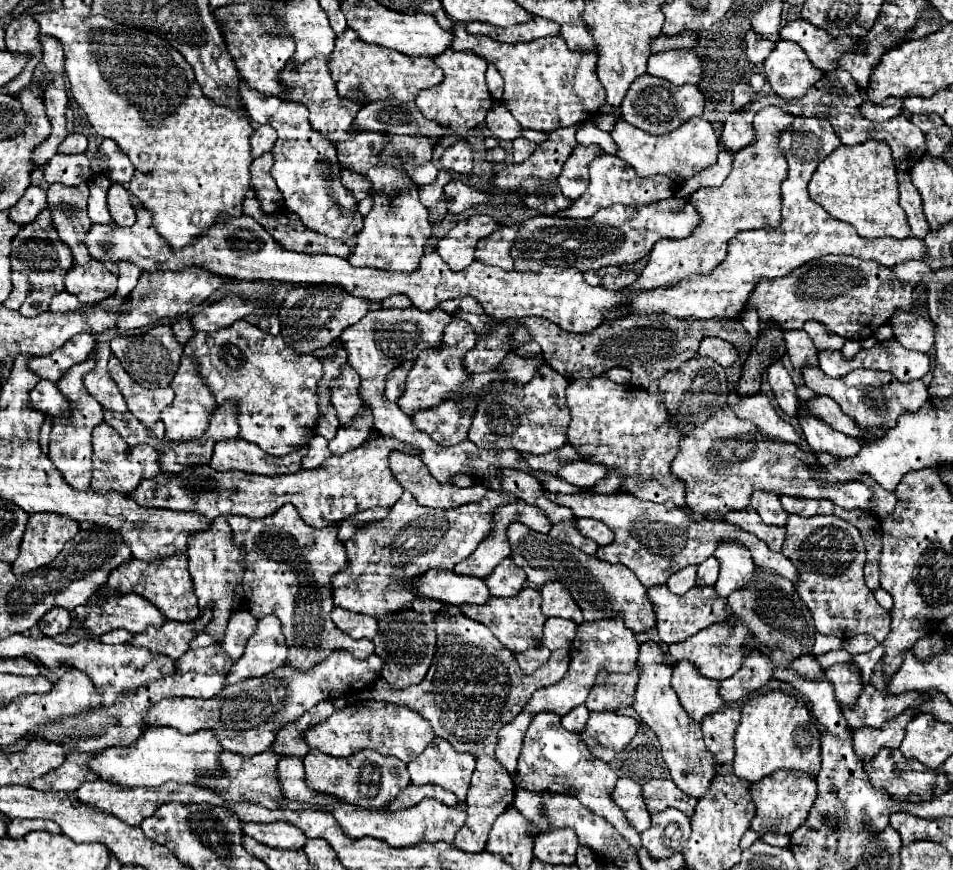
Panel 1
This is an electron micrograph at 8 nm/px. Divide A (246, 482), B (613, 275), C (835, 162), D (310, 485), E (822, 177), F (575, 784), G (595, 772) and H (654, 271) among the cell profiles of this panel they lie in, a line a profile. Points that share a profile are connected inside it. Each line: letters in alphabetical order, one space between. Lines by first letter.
A D
B
C E
F G
H

